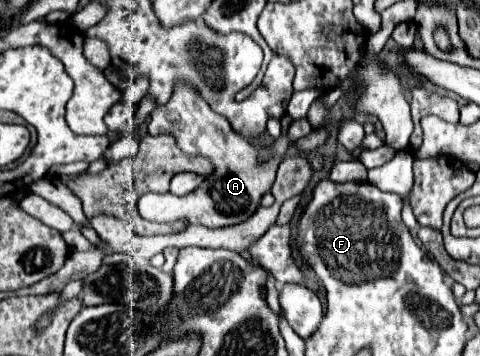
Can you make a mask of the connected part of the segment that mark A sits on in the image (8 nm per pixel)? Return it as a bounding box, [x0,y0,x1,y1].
[139,84,277,228]

